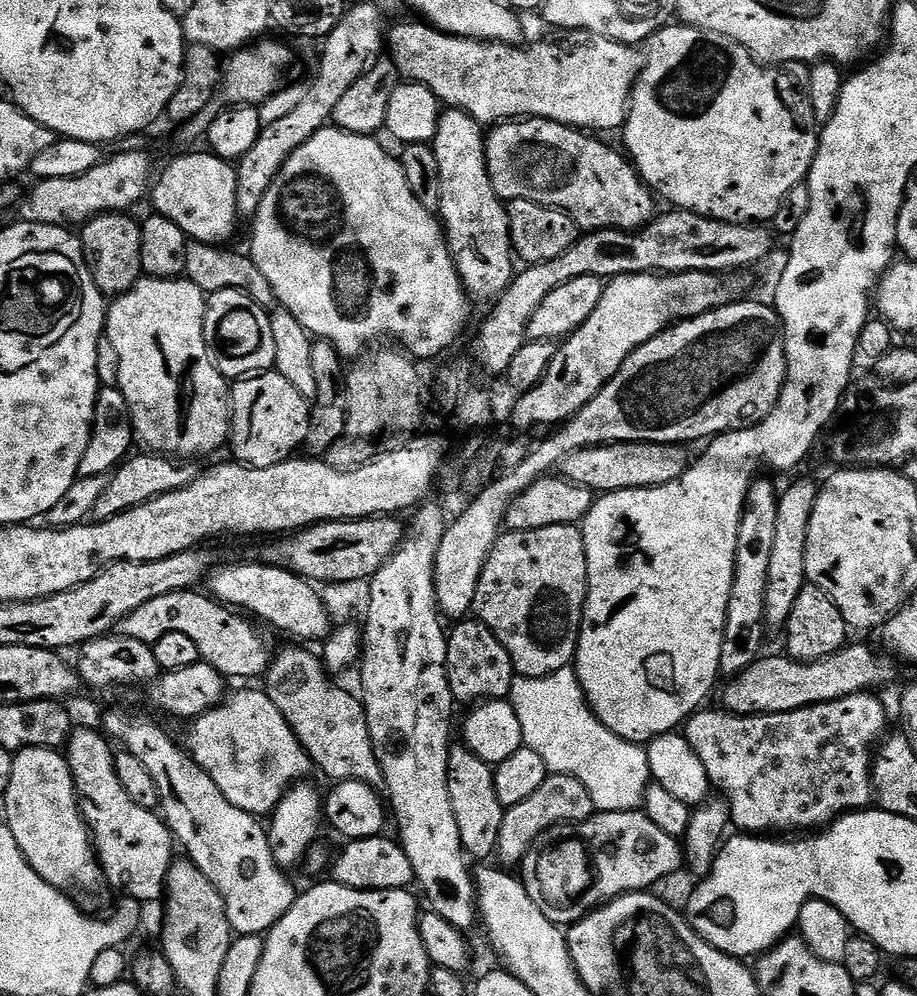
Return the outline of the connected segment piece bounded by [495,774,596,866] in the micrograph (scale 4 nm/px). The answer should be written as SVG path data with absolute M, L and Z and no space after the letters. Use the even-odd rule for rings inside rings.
M550 774L546 778L546 782L542 782L542 786L538 786L538 790L534 790L534 794L530 794L530 798L526 798L526 802L518 802L518 806L505 811L495 855L500 856L501 865L519 865L523 861L524 855L532 849L534 841L549 828L572 824L577 822L576 820L587 822L595 812L596 807L590 798L590 790L586 790L586 786L582 786L582 782L578 782L578 778Z

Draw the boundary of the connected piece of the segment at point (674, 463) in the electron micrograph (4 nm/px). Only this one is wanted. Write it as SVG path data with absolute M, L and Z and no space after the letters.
M600 444L596 448L574 450L560 463L558 472L563 479L586 486L594 494L657 488L674 482L688 469L688 451L682 444Z

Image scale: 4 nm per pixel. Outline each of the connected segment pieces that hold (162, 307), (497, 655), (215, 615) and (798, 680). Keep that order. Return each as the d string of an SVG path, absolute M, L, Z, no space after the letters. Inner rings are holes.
M141 278L136 285L124 296L115 297L106 308L106 338L114 342L114 350L118 354L118 374L120 378L119 390L126 398L128 409L132 415L132 427L137 441L144 443L145 449L169 458L196 458L192 456L208 456L220 447L227 445L230 440L230 384L229 381L216 369L208 353L204 341L204 306L206 294L194 286L186 278L175 280L153 280Z
M465 618L453 628L456 629L447 633L446 654L446 670L453 701L460 703L461 700L467 706L472 706L477 702L508 697L517 675L516 667L510 662L510 654L506 654L506 646L502 646L492 631L475 618Z
M189 590L162 594L162 598L146 602L146 606L138 606L138 610L122 618L118 625L119 635L138 638L138 642L153 645L165 634L187 634L194 638L194 646L198 646L201 661L214 666L214 670L218 670L221 676L263 677L268 671L270 651L263 634L255 628L257 625L247 615L201 592Z
M849 643L847 646L827 656L824 660L815 660L809 664L804 664L800 660L793 660L787 654L781 656L768 656L755 660L746 670L742 670L742 674L731 677L727 681L728 684L724 688L724 704L723 711L733 712L736 716L761 716L763 712L766 714L778 714L779 712L793 712L799 708L805 708L811 704L821 704L822 702L830 702L837 700L843 696L850 694L858 694L859 692L867 692L869 690L880 690L883 684L888 684L896 676L896 668L887 660L887 655L879 656L876 652L871 652L864 644Z

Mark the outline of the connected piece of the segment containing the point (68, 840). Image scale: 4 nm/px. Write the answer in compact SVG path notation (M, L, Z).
M23 748L15 753L10 786L2 793L2 800L8 819L6 827L14 834L28 865L50 886L71 896L82 912L107 913L113 907L114 888L96 859L92 834L80 812L80 798L67 759L54 748Z

